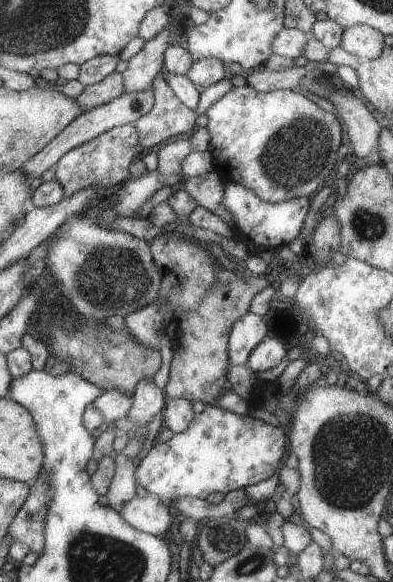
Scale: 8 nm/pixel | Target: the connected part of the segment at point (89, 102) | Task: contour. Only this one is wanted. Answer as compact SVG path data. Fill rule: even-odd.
M114 72L107 75L102 81L86 86L76 99L84 113L84 111L104 105L104 103L120 97L123 93L126 93L124 75L120 72Z

